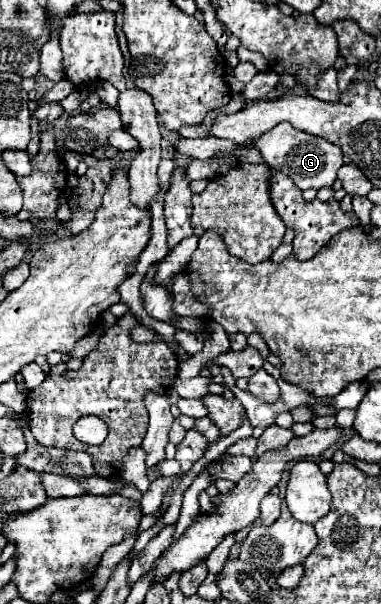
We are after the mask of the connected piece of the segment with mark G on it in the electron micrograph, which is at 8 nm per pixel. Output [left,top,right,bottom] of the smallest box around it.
[238,123,342,189]

